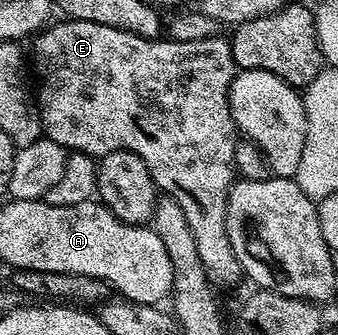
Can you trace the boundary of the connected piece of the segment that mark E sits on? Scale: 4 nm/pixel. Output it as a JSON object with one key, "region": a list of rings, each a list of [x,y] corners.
{"region":[[[66,17],[61,21],[65,22],[54,21],[52,24],[46,25],[45,29],[32,39],[32,42],[34,41],[33,62],[37,65],[37,106],[35,102],[35,110],[40,117],[44,137],[63,146],[66,151],[79,154],[104,156],[111,152],[129,150],[132,154],[139,155],[143,164],[147,164],[147,172],[151,172],[151,180],[157,185],[158,191],[164,197],[175,200],[175,204],[179,204],[179,208],[183,208],[183,216],[187,216],[187,224],[191,227],[191,236],[195,236],[195,248],[199,252],[203,272],[207,272],[214,287],[233,286],[237,281],[242,281],[241,265],[239,260],[235,260],[235,248],[231,248],[231,236],[227,236],[229,192],[233,189],[235,181],[233,157],[239,141],[239,131],[237,125],[233,123],[233,113],[229,107],[229,86],[233,82],[235,73],[233,47],[230,39],[218,36],[190,42],[154,40],[119,28],[111,28],[107,24],[95,24],[91,20]]]}

